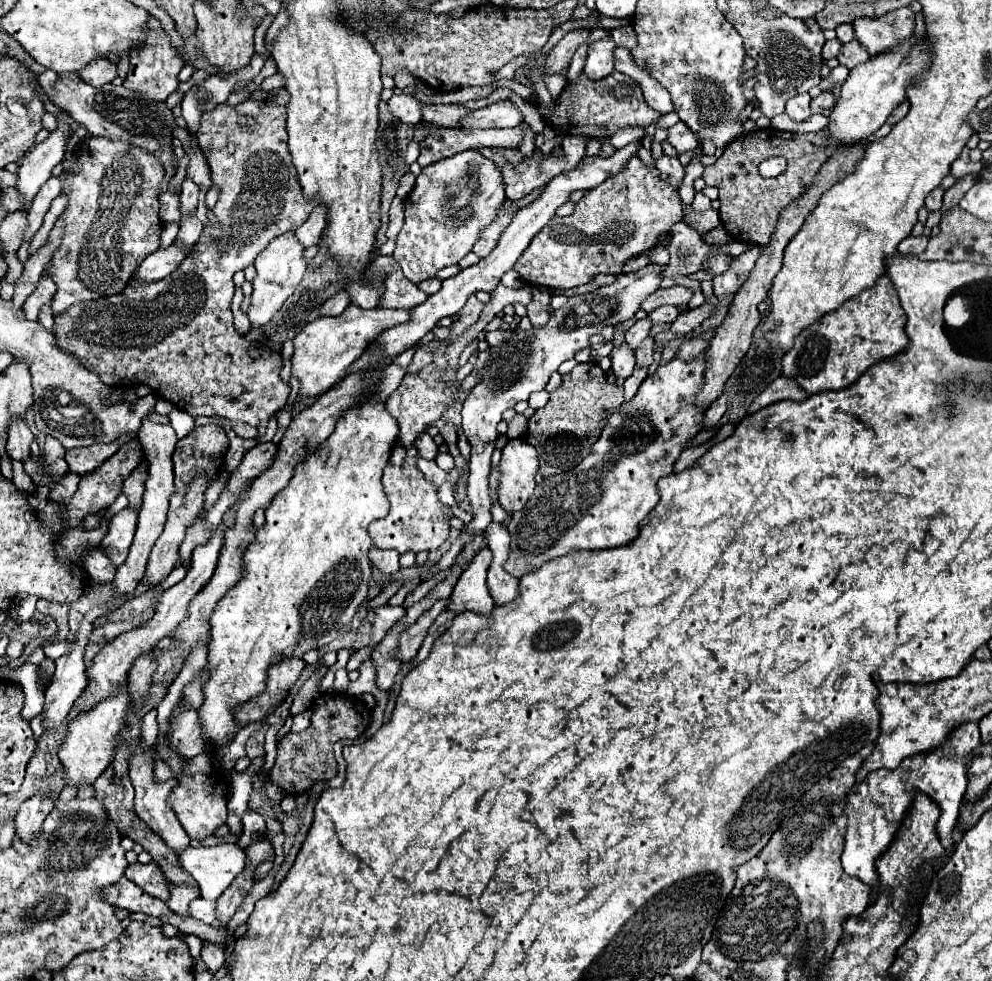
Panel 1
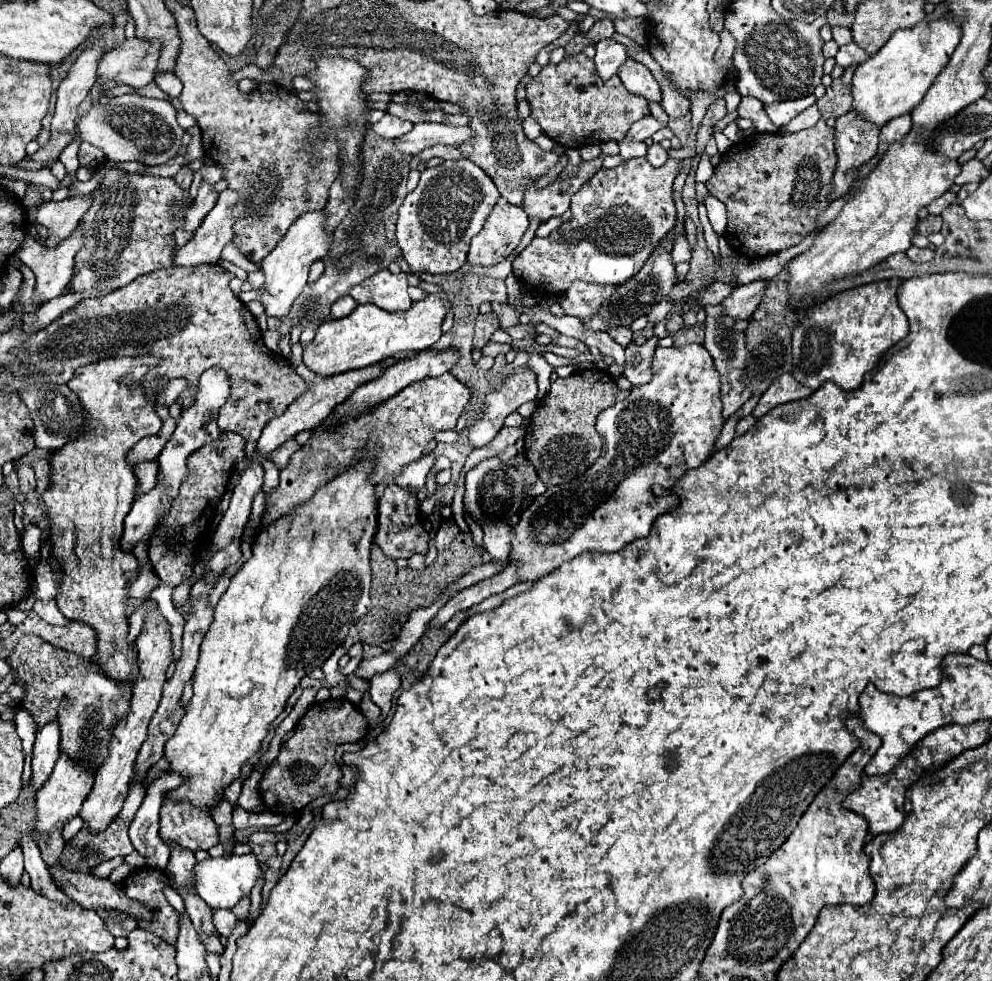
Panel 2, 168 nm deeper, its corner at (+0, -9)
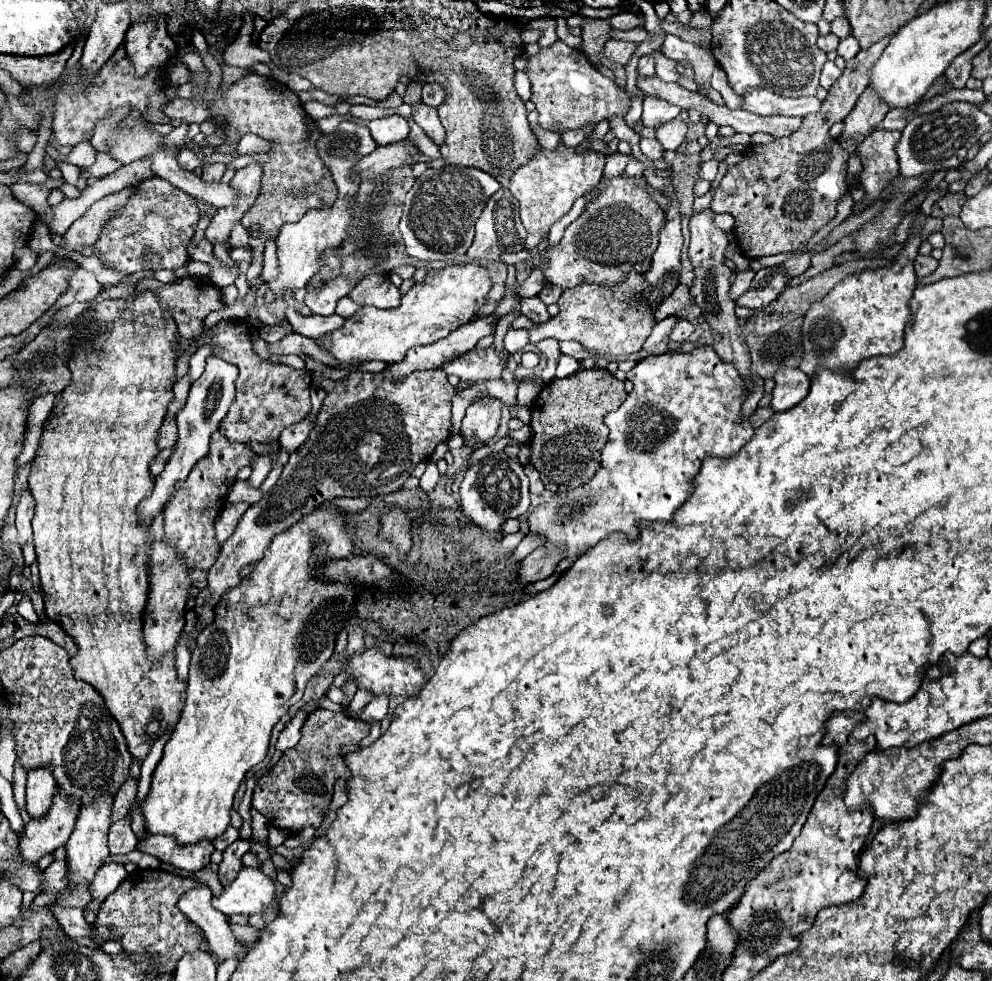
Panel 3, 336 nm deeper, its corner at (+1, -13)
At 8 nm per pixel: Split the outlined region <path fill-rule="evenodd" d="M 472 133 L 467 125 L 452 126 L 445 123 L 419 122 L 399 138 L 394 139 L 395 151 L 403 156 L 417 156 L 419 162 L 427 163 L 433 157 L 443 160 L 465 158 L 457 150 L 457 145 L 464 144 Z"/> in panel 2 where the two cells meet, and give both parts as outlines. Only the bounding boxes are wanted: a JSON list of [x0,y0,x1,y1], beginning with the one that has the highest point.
[[394,122,472,156],[417,144,465,163]]

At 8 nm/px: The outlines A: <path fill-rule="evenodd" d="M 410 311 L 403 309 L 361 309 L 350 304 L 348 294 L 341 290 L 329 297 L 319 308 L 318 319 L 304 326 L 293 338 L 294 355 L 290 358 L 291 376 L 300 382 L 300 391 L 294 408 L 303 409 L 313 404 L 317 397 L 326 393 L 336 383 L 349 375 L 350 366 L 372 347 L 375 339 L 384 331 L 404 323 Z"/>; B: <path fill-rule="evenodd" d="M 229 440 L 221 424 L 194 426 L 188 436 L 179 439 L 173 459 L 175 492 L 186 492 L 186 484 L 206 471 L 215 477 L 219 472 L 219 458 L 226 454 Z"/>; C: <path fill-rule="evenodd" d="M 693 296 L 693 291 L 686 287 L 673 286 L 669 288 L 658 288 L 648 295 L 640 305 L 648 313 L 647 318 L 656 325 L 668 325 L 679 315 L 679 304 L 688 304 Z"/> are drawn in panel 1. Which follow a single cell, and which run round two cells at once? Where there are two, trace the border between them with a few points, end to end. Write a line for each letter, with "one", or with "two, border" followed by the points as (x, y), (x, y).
A: two, border (350, 304), (337, 316), (319, 316)
B: one
C: two, border (676, 306), (667, 303), (661, 304), (648, 313)

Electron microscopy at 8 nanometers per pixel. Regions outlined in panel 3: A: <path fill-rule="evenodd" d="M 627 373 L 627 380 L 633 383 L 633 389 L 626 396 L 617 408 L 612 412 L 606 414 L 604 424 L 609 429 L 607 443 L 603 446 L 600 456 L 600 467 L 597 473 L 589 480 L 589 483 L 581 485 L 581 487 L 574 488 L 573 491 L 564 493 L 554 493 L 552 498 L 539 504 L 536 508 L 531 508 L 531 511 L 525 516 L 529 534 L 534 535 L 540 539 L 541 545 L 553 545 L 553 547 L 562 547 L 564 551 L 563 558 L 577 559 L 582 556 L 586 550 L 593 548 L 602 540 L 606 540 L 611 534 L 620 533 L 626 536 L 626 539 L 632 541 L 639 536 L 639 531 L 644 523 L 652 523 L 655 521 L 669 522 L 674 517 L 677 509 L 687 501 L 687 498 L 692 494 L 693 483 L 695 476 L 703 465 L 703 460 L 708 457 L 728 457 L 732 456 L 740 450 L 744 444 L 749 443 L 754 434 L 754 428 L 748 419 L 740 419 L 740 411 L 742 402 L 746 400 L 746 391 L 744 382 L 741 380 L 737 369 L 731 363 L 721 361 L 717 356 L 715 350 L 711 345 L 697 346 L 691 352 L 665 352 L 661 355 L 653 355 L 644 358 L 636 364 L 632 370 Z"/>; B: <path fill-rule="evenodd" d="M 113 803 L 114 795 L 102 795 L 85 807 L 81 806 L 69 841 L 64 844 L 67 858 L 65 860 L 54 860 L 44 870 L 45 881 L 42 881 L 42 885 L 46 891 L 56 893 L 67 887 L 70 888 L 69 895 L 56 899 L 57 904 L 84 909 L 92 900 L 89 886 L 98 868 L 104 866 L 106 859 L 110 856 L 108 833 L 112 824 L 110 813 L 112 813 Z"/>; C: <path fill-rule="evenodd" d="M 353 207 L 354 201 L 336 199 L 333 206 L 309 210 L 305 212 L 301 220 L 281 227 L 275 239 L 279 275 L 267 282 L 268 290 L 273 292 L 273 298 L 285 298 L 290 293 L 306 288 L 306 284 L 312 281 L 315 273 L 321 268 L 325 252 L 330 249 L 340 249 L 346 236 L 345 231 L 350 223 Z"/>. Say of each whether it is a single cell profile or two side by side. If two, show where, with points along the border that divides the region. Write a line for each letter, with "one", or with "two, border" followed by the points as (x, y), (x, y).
A: one
B: two, border (66, 859), (69, 876), (68, 886)
C: one

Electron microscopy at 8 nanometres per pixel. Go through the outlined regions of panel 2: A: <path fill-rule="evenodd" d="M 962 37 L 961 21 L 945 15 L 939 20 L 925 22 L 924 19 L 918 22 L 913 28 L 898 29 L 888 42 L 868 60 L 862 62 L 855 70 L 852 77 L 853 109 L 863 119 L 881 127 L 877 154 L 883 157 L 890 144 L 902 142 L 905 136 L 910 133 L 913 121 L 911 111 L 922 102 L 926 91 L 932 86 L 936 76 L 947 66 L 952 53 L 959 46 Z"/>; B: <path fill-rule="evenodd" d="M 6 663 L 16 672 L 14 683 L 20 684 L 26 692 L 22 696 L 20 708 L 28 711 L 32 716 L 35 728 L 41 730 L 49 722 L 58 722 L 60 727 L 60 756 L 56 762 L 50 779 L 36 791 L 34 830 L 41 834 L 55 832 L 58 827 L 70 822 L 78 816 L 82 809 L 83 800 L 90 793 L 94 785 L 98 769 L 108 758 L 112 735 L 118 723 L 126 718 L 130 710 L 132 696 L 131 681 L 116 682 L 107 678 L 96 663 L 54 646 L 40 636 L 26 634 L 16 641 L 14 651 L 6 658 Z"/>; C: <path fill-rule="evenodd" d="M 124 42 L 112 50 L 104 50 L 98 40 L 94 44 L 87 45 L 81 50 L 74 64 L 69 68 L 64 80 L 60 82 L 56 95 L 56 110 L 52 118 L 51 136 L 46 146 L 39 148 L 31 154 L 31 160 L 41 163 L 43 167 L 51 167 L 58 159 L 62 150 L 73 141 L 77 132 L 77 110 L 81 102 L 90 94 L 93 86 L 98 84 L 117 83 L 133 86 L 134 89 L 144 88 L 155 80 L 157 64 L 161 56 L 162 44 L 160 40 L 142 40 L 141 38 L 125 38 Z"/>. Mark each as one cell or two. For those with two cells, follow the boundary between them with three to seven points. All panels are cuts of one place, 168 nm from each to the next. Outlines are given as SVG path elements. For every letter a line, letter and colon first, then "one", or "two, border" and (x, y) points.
A: two, border (910, 113), (889, 119), (881, 127)
B: two, border (60, 753), (63, 753), (94, 775)
C: two, border (106, 52), (97, 63), (97, 81)

